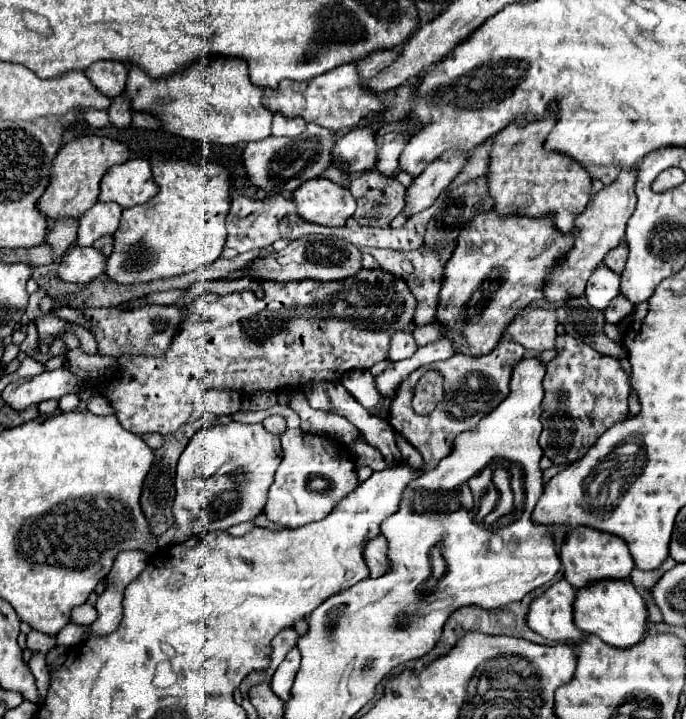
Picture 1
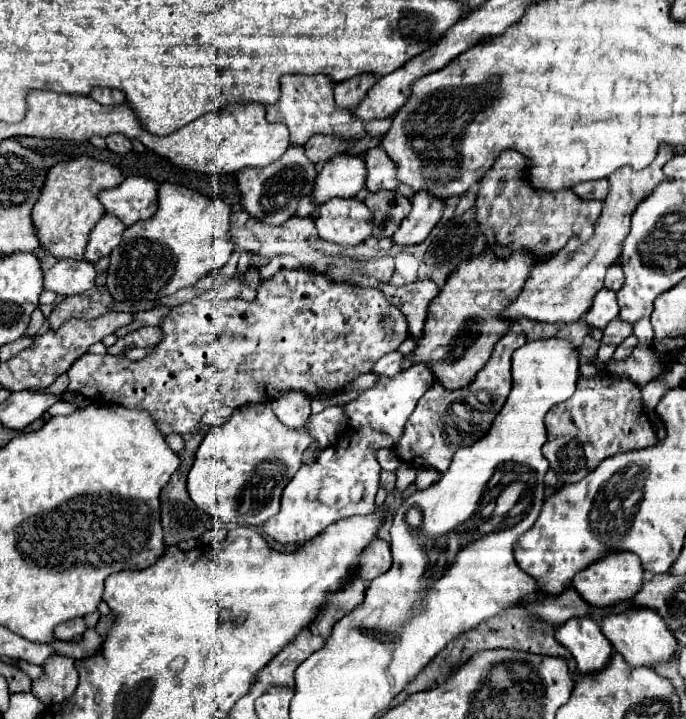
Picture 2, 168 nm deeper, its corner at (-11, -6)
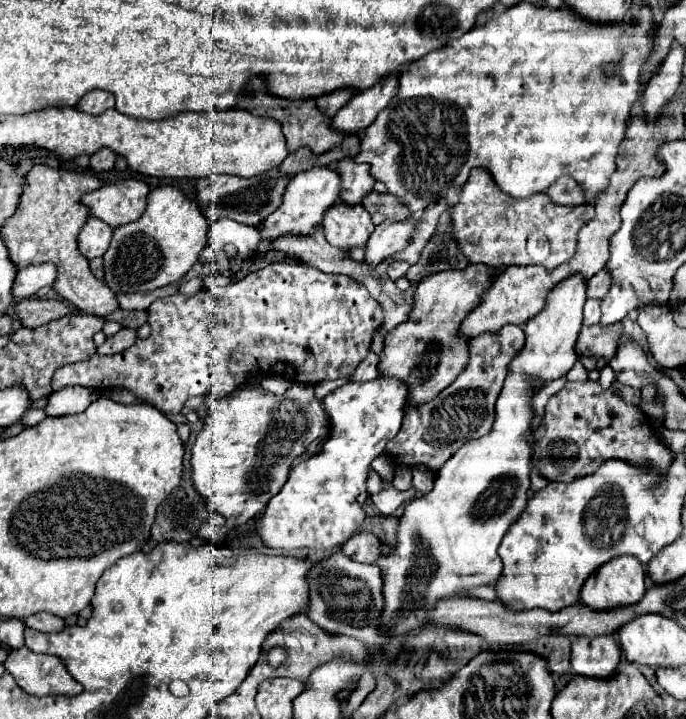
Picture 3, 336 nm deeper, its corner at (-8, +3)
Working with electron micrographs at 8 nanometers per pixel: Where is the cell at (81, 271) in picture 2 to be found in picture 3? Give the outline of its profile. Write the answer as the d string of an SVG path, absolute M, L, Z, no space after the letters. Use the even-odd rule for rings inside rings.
M39 263L29 265L17 273L17 283L13 293L17 299L29 297L29 293L37 293L41 287L53 287L57 279L57 267L53 263Z

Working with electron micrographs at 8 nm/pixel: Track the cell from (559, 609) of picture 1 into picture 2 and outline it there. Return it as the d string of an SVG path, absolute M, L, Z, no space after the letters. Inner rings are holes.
M572 618L554 632L556 640L570 650L582 674L596 674L608 666L614 648L592 618Z

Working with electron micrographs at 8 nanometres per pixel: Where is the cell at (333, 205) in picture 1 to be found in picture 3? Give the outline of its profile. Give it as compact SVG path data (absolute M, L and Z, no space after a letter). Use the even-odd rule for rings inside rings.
M345 203L331 205L321 225L325 229L327 241L343 251L363 247L375 229L363 205L345 205Z

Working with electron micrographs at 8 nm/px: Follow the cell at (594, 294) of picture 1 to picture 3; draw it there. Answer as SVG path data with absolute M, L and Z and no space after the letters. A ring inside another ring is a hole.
M587 299L583 309L583 325L595 325L601 319L601 301L599 299Z

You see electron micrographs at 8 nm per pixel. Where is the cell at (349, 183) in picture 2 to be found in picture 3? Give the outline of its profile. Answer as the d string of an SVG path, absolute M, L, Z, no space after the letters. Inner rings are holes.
M313 167L313 169L307 169L307 171L291 177L279 211L275 211L273 215L269 215L263 221L263 229L261 229L263 239L259 243L259 253L269 251L267 241L275 239L283 233L303 233L303 235L313 233L313 229L321 223L323 213L329 209L329 205L341 201L339 193L341 193L341 179L337 177L337 169L333 169L333 167Z

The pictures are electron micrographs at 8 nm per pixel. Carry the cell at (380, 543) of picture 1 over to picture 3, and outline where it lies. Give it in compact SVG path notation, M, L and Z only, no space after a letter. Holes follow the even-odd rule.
M357 531L353 537L349 537L349 541L345 541L341 551L353 561L375 563L381 557L381 547L383 543L379 541L377 535L369 531Z

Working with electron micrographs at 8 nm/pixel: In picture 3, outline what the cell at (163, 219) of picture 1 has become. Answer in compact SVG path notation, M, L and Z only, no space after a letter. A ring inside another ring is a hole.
M171 185L155 187L147 197L147 209L139 221L119 225L113 233L111 247L103 255L107 285L115 293L135 293L181 281L207 247L209 225L205 213L181 189Z

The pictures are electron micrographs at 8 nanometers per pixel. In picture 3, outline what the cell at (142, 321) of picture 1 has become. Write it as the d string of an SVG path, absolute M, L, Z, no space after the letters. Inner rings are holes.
M123 327L119 333L107 337L107 341L97 349L97 353L105 353L105 355L121 353L121 351L129 349L135 341L137 341L137 331L135 331L135 329L125 329L125 327Z

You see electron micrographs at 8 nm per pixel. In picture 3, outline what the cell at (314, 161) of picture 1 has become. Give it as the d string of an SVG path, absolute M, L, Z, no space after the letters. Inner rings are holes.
M275 167L275 169L269 169L269 173L261 173L261 177L251 177L251 179L231 177L231 175L205 177L197 183L197 191L199 191L199 199L201 199L201 205L203 205L209 221L229 217L239 223L259 225L259 221L263 221L265 217L269 217L269 213L279 209L281 197L285 193L285 185L289 181L291 181L291 175L287 175L279 167ZM207 209L209 209L209 213L207 213Z

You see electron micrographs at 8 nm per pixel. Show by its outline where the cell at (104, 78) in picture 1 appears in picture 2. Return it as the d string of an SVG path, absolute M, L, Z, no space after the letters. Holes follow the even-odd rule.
M108 88L92 90L90 98L96 100L98 104L104 104L104 106L116 106L116 104L124 102L124 94L120 94L120 90L108 90Z

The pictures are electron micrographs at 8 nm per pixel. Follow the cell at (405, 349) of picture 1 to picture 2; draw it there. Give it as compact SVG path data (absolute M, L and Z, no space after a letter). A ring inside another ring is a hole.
M390 352L388 356L382 356L376 366L372 368L372 374L376 376L394 376L396 372L402 370L402 362L404 362L404 356L400 352Z

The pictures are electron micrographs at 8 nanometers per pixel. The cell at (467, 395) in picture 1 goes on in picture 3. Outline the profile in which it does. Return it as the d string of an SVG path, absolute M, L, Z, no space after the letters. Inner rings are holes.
M505 325L501 333L483 333L469 341L471 359L467 369L433 401L423 405L409 403L401 431L387 445L387 453L395 463L417 467L423 465L431 471L439 471L441 465L465 443L489 433L495 419L495 401L503 389L507 365L525 341L519 325Z

